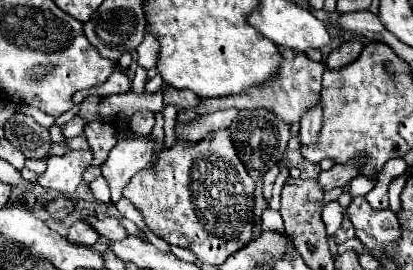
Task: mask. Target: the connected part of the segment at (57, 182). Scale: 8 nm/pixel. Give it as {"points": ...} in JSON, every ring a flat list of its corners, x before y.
{"points":[[70,151,62,157,48,157,46,171,38,177,38,185,54,189,62,195,74,195,82,183,82,173,92,163,92,151]]}

